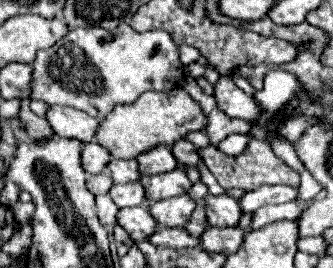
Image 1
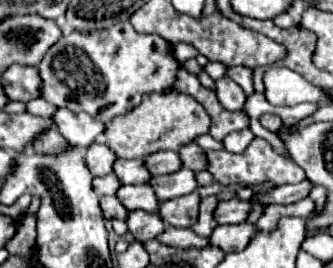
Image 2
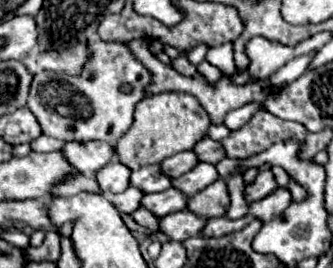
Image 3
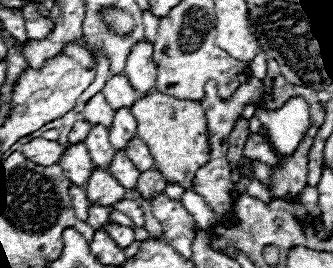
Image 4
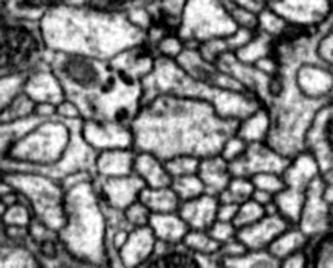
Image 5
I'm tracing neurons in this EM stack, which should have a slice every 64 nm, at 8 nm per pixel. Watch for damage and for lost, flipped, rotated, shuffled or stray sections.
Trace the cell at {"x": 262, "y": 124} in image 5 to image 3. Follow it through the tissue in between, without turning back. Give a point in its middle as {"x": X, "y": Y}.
{"x": 236, "y": 118}

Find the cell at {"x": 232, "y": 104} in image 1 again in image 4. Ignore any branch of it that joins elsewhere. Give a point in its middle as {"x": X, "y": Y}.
{"x": 255, "y": 147}

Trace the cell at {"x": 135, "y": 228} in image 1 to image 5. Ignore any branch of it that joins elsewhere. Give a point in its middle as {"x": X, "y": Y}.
{"x": 170, "y": 228}

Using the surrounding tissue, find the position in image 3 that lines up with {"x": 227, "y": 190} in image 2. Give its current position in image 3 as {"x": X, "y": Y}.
{"x": 243, "y": 169}

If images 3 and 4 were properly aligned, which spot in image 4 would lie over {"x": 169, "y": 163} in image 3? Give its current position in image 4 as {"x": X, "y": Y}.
{"x": 137, "y": 138}

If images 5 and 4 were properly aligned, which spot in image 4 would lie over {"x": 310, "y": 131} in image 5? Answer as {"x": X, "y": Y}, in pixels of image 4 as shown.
{"x": 223, "y": 263}

